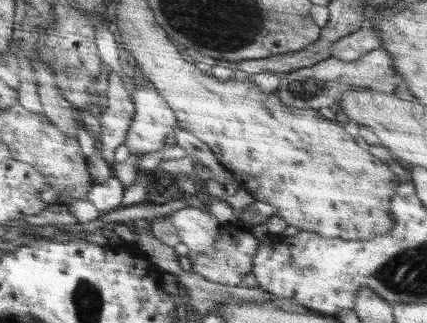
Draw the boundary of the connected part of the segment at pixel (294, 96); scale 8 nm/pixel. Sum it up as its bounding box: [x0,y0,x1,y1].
[274,46,403,109]

